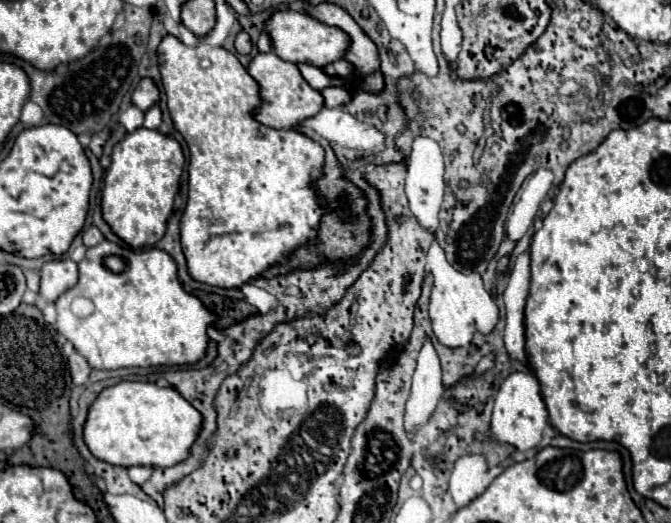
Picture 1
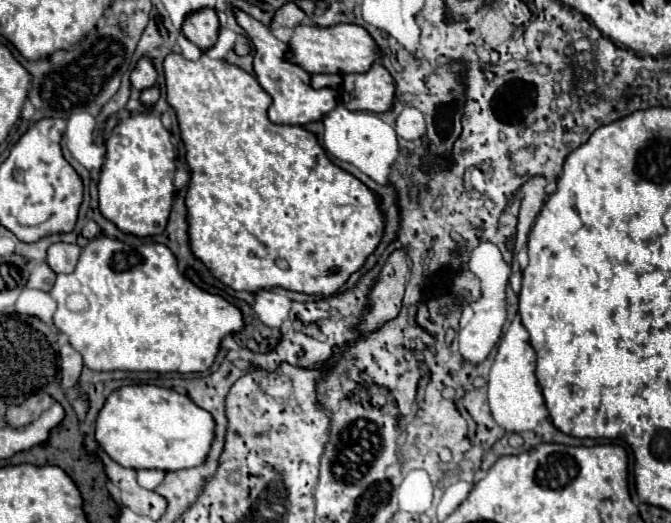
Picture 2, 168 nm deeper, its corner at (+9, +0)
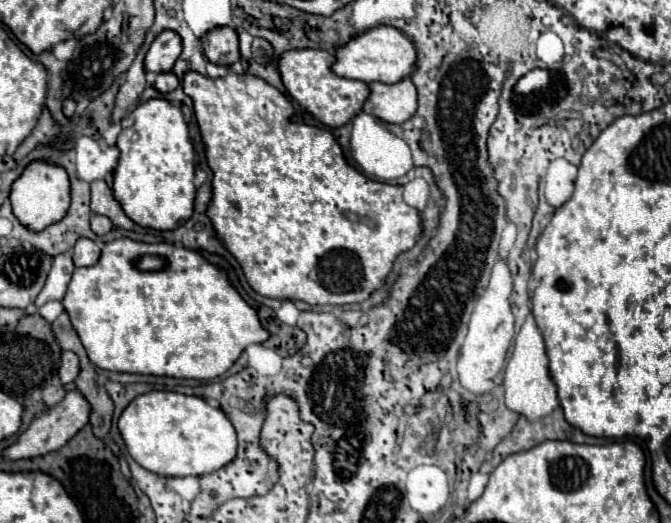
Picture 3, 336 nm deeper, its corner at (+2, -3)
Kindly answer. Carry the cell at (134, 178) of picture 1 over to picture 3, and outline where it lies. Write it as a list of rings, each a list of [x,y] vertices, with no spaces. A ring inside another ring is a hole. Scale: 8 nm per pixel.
[[[167,100],[141,102],[121,120],[123,132],[117,138],[121,152],[113,178],[113,196],[123,212],[143,228],[175,230],[193,214],[195,166],[189,128],[179,108]]]

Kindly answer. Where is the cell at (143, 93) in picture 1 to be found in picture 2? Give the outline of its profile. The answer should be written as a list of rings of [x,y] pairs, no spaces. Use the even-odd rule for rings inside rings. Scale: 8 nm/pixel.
[[[140,57],[132,75],[130,75],[130,81],[132,81],[134,89],[142,91],[142,89],[152,87],[156,83],[156,77],[158,77],[158,73],[156,73],[152,61],[148,61],[148,57]]]

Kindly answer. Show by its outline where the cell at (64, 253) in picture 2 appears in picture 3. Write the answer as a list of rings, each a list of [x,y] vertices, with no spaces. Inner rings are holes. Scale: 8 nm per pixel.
[[[79,238],[73,248],[73,264],[75,266],[93,266],[99,258],[101,246],[89,238]]]

